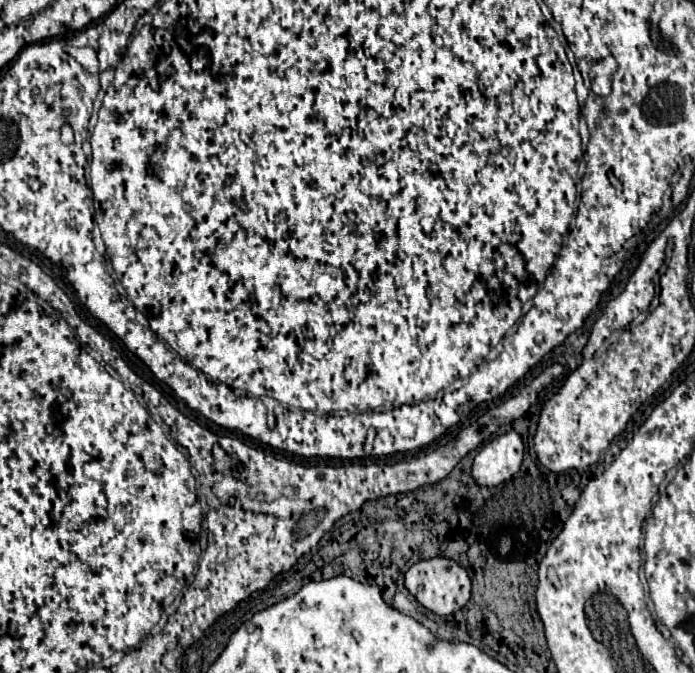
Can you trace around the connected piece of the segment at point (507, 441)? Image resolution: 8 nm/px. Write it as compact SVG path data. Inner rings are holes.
M505 432L485 444L471 466L471 476L479 486L499 486L511 480L523 462L523 442L517 432Z

